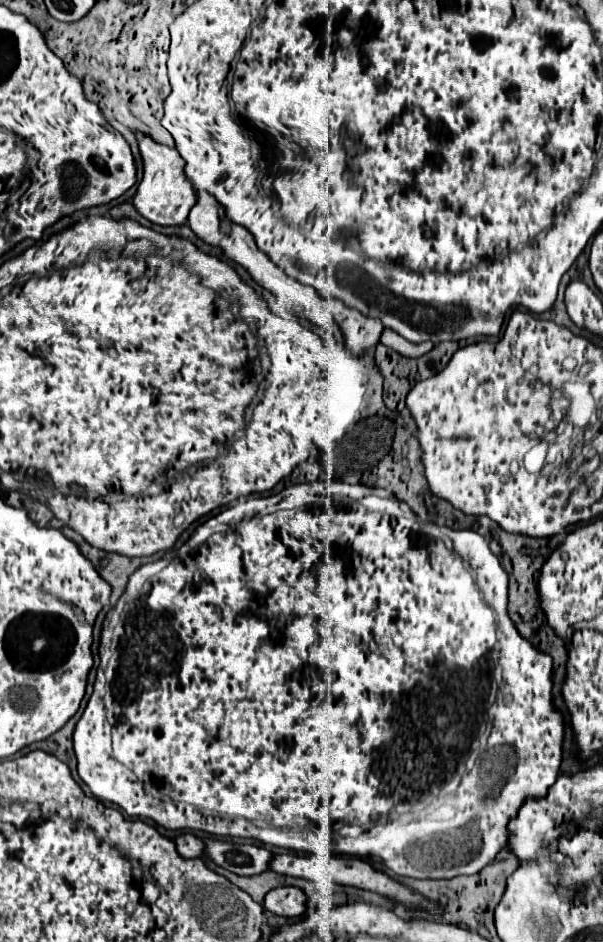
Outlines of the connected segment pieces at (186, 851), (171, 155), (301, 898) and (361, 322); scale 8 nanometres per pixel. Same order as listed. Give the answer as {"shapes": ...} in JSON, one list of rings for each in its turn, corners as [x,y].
{"shapes":[[[[179,834],[175,838],[175,846],[183,858],[199,858],[203,852],[203,842],[193,834]]],[[[135,132],[141,158],[143,158],[143,180],[137,186],[137,192],[133,196],[133,204],[147,220],[161,224],[161,226],[179,226],[187,222],[187,214],[191,206],[195,204],[195,190],[193,184],[187,180],[183,168],[183,158],[179,152],[171,146],[159,144],[149,136],[143,136],[143,132]]],[[[283,886],[283,888],[273,888],[265,896],[265,908],[287,918],[301,916],[305,912],[305,900],[307,896],[303,890],[293,888],[293,886]]],[[[335,302],[333,314],[345,334],[345,346],[353,356],[359,356],[367,348],[377,346],[381,330],[383,330],[383,324],[379,324],[379,320],[367,318],[359,314],[357,310],[347,308],[341,302]]]]}

